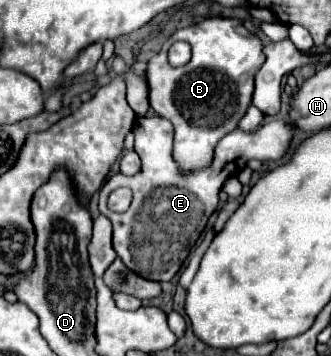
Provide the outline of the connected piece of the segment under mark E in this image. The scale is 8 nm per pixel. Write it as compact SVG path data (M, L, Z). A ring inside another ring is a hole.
M144 116L134 124L134 150L140 154L142 168L134 176L114 174L100 188L98 208L112 222L114 228L114 250L122 262L140 274L142 278L166 282L172 280L186 260L190 248L202 234L208 218L218 206L218 192L230 174L242 170L244 162L256 160L278 160L288 150L292 138L292 124L286 120L270 120L262 124L256 132L232 130L226 134L214 150L214 162L210 168L182 178L178 166L172 160L172 124L160 116ZM128 186L134 194L132 206L124 214L114 214L106 208L108 194L114 188Z

